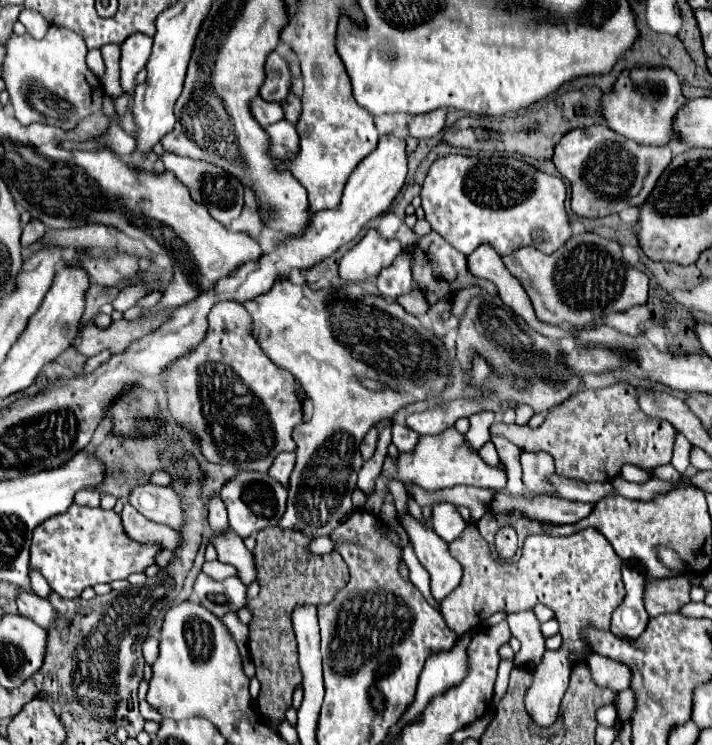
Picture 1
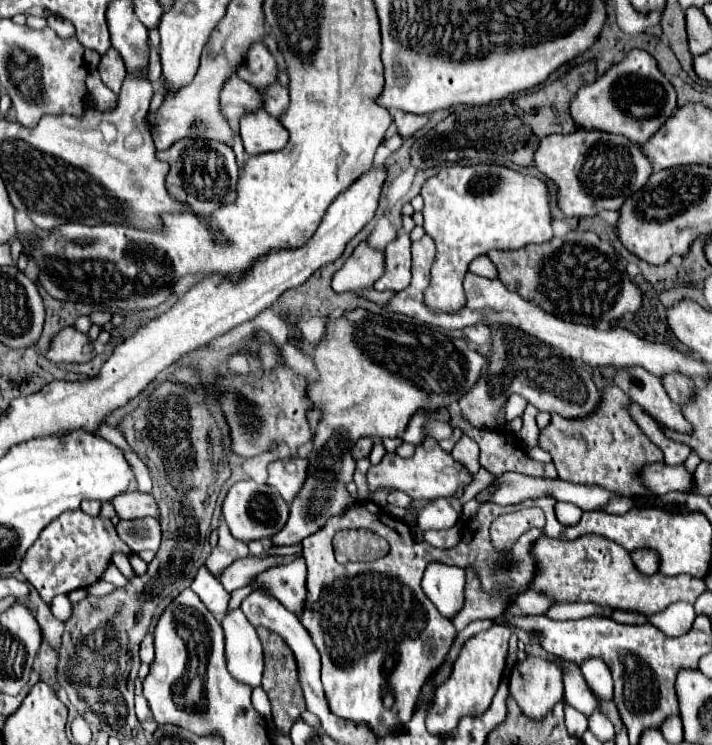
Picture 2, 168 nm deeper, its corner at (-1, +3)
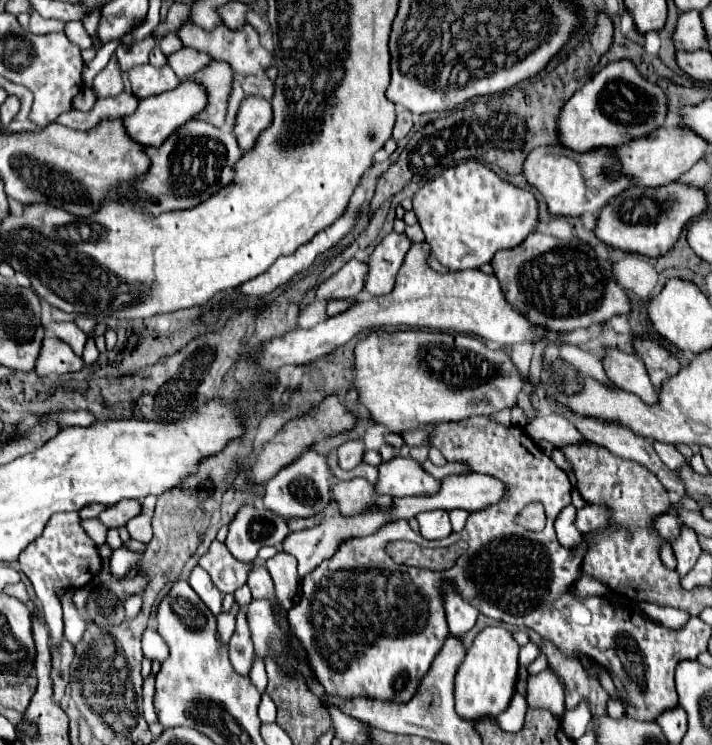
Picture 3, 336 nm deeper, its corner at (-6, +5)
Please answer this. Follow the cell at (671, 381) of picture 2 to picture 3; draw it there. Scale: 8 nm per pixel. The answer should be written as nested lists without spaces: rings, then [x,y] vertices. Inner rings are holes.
[[[636,339],[634,345],[636,345],[636,351],[644,355],[644,363],[646,363],[646,369],[654,387],[662,387],[664,381],[678,375],[680,363],[664,347],[648,339]]]

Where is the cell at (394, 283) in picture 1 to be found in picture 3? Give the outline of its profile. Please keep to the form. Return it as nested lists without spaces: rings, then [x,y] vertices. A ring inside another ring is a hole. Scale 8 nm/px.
[[[390,233],[376,245],[374,253],[368,259],[370,271],[366,277],[366,291],[372,295],[386,295],[394,289],[396,275],[402,267],[402,261],[410,249],[410,239],[404,233]]]

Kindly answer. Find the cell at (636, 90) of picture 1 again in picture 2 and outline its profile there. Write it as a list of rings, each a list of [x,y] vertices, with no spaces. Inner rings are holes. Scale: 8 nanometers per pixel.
[[[641,49],[629,51],[621,63],[607,69],[597,81],[583,85],[569,105],[571,117],[579,129],[623,135],[637,145],[643,145],[675,109],[677,97],[673,85],[663,77],[655,59]]]

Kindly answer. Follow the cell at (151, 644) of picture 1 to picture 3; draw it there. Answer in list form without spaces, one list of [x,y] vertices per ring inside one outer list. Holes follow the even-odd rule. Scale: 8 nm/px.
[[[146,629],[144,631],[144,637],[142,637],[142,651],[144,651],[144,657],[146,659],[152,659],[152,661],[164,661],[168,657],[168,647],[166,643],[162,641],[162,637],[158,635],[156,629]]]

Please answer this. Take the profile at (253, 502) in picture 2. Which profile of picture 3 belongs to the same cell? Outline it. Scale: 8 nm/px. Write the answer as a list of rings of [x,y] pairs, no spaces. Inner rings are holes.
[[[244,503],[228,525],[226,547],[240,561],[254,561],[262,545],[278,547],[288,533],[286,519],[254,503]]]

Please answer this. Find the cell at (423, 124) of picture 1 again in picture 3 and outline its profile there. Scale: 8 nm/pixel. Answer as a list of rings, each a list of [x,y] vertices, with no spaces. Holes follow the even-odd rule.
[[[398,107],[398,111],[396,111],[396,125],[394,125],[394,135],[392,135],[392,137],[394,137],[396,141],[404,139],[404,137],[410,133],[412,125],[414,125],[412,113],[406,111],[404,107]]]

